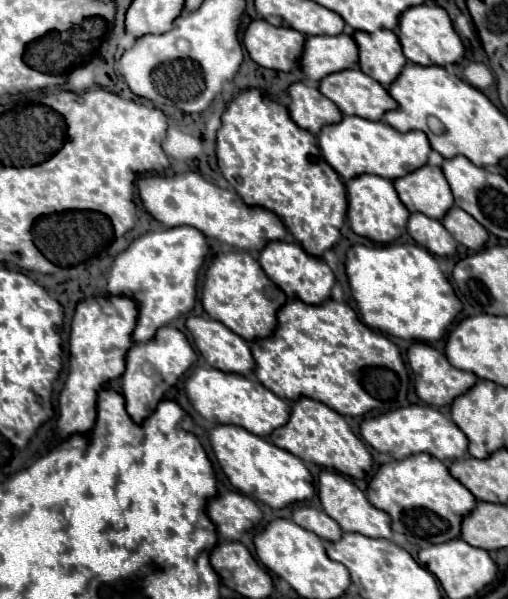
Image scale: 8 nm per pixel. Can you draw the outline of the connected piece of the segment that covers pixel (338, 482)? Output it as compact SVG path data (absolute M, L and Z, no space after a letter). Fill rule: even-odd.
M320 471L318 477L318 497L322 503L322 509L342 527L342 531L352 531L352 533L362 533L366 537L392 537L390 531L390 521L388 515L380 509L376 509L366 495L344 475L336 473L336 471Z

